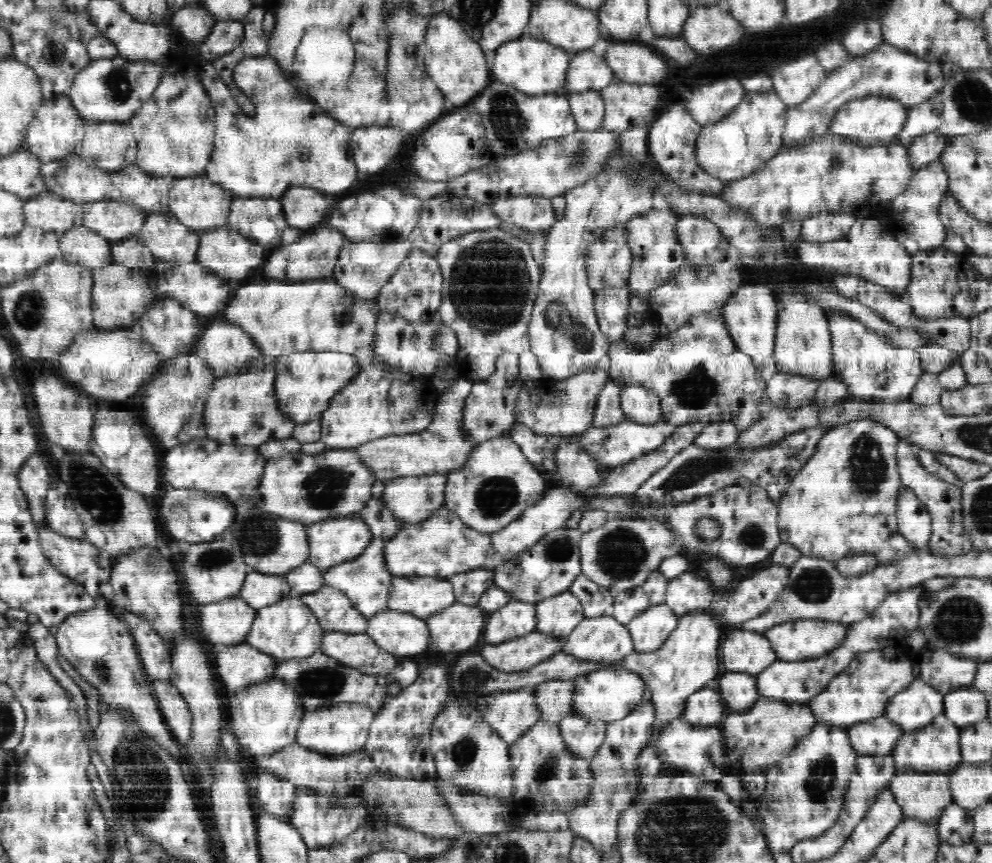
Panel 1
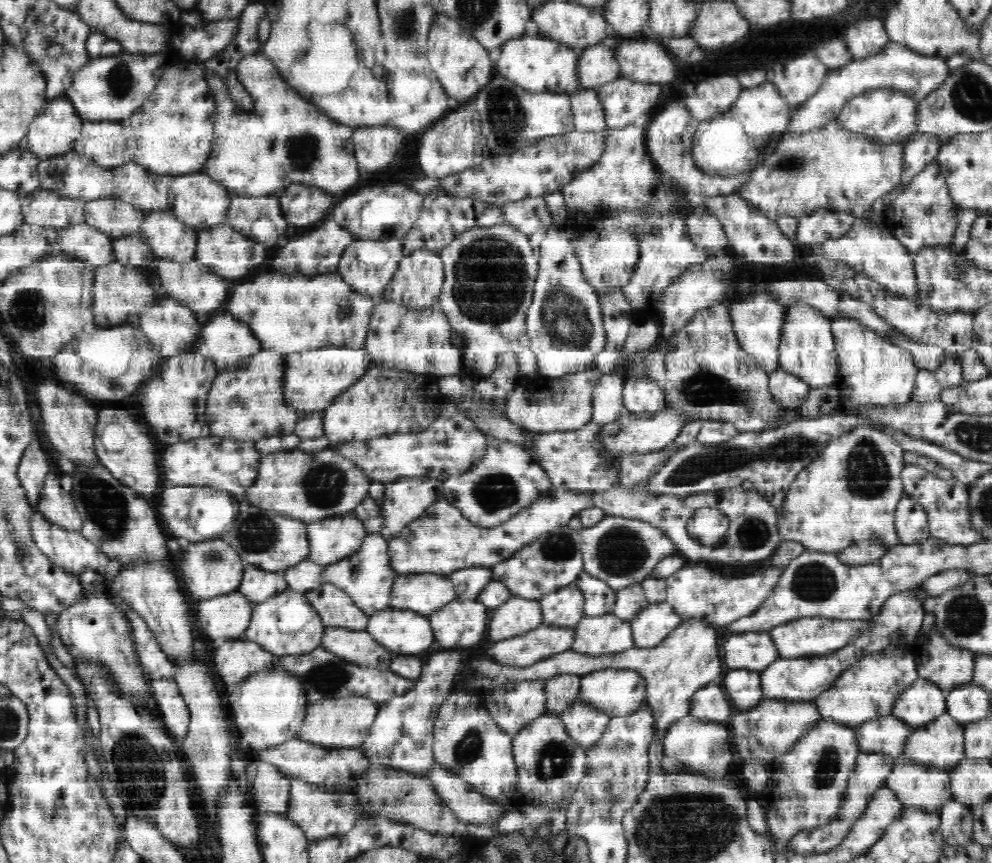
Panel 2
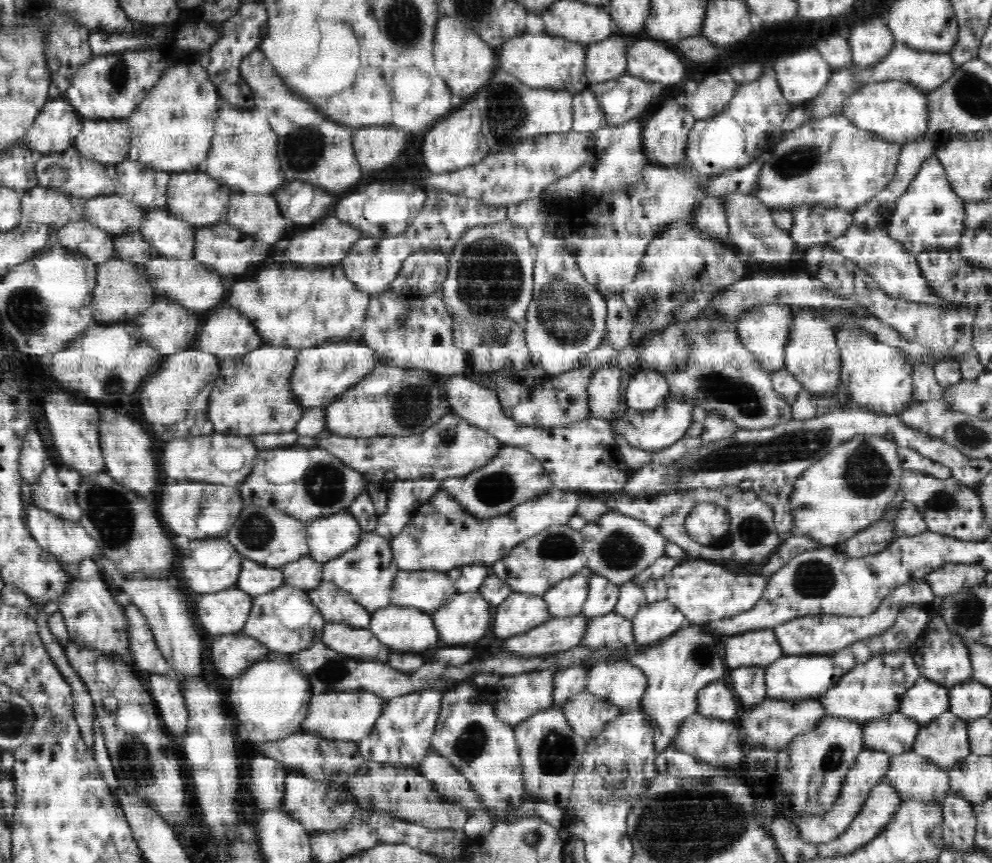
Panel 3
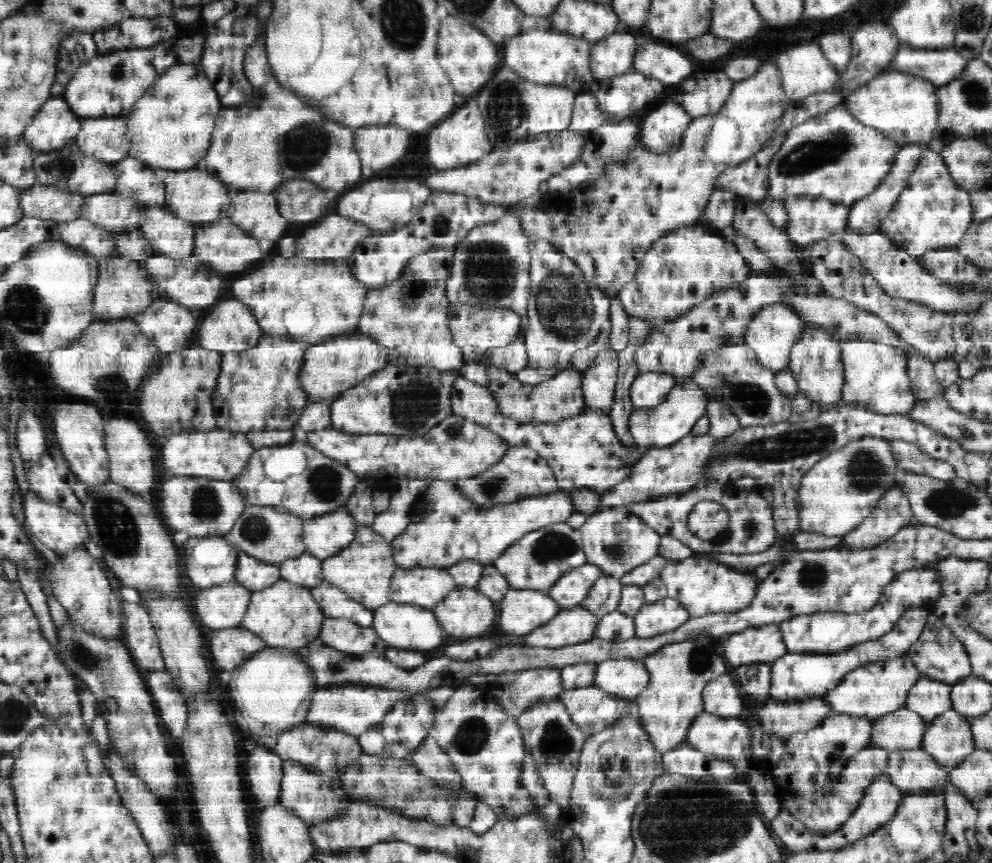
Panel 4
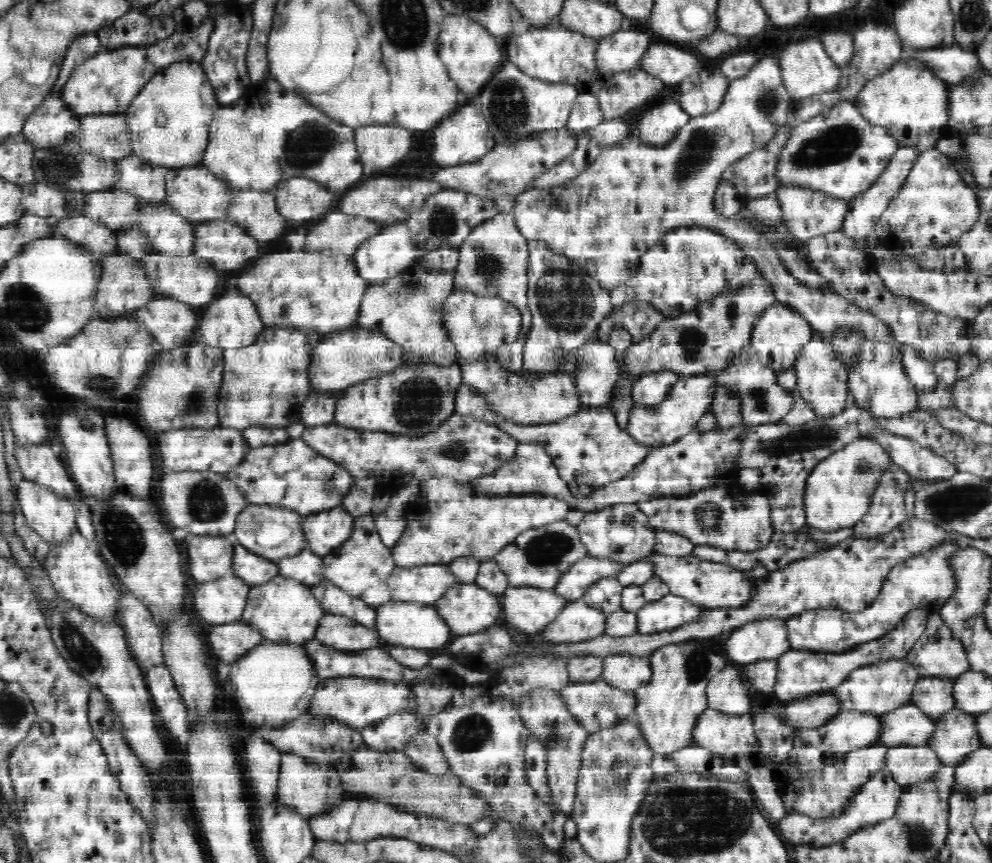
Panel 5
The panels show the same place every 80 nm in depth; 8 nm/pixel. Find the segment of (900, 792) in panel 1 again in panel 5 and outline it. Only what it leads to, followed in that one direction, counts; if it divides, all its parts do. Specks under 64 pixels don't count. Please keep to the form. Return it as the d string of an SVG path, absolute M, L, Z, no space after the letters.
M900 744L887 751L884 768L902 788L930 780L941 764L936 752L928 744L913 746Z

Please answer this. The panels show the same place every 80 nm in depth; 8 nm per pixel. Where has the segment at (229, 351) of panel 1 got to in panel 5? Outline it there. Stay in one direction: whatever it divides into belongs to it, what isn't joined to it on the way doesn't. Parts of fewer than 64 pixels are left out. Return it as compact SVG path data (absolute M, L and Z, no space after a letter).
M238 292L222 294L218 300L210 303L206 314L200 320L200 334L202 334L200 340L224 350L250 346L264 328L257 309L257 304L254 304L244 292L243 294L238 294Z

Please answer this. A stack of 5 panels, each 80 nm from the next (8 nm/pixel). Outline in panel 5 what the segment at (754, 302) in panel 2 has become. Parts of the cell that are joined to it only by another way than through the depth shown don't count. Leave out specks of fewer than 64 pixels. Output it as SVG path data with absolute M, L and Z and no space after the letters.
M776 303L758 317L753 326L750 347L758 360L776 372L793 368L800 356L800 350L813 338L815 331L810 322L790 307Z

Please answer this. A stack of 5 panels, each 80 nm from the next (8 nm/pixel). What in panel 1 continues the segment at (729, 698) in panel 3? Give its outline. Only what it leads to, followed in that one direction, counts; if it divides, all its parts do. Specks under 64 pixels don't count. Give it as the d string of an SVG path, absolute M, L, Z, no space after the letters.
M704 687L695 692L686 701L685 708L685 713L681 716L682 720L698 727L718 726L718 720L724 716L724 701L712 688Z

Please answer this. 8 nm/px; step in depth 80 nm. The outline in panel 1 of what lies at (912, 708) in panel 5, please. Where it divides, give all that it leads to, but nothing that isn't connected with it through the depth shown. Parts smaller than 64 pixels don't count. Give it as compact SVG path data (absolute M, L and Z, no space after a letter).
M884 716L846 728L858 755L891 755L904 731Z

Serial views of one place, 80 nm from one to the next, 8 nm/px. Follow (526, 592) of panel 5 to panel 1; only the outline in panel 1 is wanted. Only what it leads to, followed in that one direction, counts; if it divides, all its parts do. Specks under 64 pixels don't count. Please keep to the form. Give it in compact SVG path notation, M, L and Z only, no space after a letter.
M512 599L506 603L506 606L488 615L483 642L494 645L520 638L534 632L536 625L537 607L535 603Z

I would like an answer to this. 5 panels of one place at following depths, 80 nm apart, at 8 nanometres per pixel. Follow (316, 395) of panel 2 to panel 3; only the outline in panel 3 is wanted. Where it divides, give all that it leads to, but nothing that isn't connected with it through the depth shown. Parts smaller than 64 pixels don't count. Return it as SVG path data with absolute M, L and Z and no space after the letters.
M339 340L326 342L320 346L301 349L297 358L297 368L292 380L293 394L305 409L327 407L339 394L358 385L376 368L376 354L364 340Z

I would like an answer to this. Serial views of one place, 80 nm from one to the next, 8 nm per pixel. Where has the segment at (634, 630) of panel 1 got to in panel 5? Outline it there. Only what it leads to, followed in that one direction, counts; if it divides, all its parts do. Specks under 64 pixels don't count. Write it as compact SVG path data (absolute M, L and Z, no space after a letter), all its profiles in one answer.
M668 593L660 600L646 603L637 610L638 633L654 634L672 629L678 629L682 625L697 622L712 612L712 607L704 607L681 595Z

